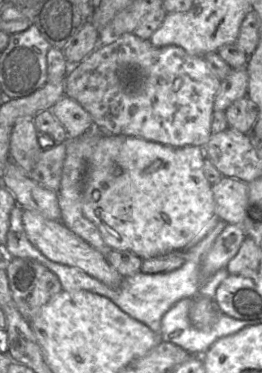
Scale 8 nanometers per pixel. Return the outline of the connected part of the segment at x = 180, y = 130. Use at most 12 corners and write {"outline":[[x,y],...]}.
{"outline":[[134,33],[64,78],[102,133],[205,147],[221,80]]}

